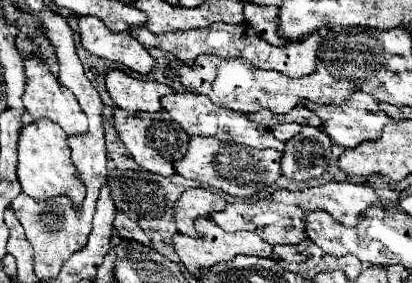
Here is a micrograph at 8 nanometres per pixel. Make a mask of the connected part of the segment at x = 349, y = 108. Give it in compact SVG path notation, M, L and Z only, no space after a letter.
M356 92L350 96L352 100L346 102L344 106L318 106L318 104L312 104L312 102L306 102L306 108L310 108L312 112L316 112L322 122L324 122L324 132L338 144L338 146L344 146L344 148L356 148L360 146L362 142L368 142L368 140L378 140L384 126L386 124L392 124L394 120L390 116L386 116L386 112L380 110L378 102L364 94L364 92Z

